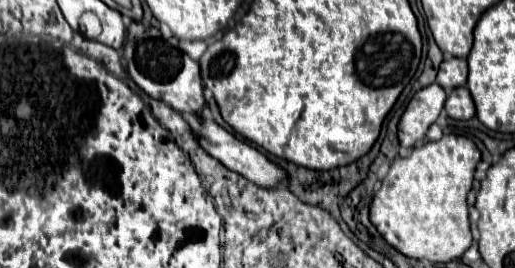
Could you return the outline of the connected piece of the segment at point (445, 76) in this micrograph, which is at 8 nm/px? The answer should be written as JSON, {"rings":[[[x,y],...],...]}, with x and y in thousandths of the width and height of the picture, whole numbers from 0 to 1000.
{"rings":[[[868,205],[852,250],[849,310],[872,347],[876,332],[903,317],[903,302],[907,302],[907,228]]]}

